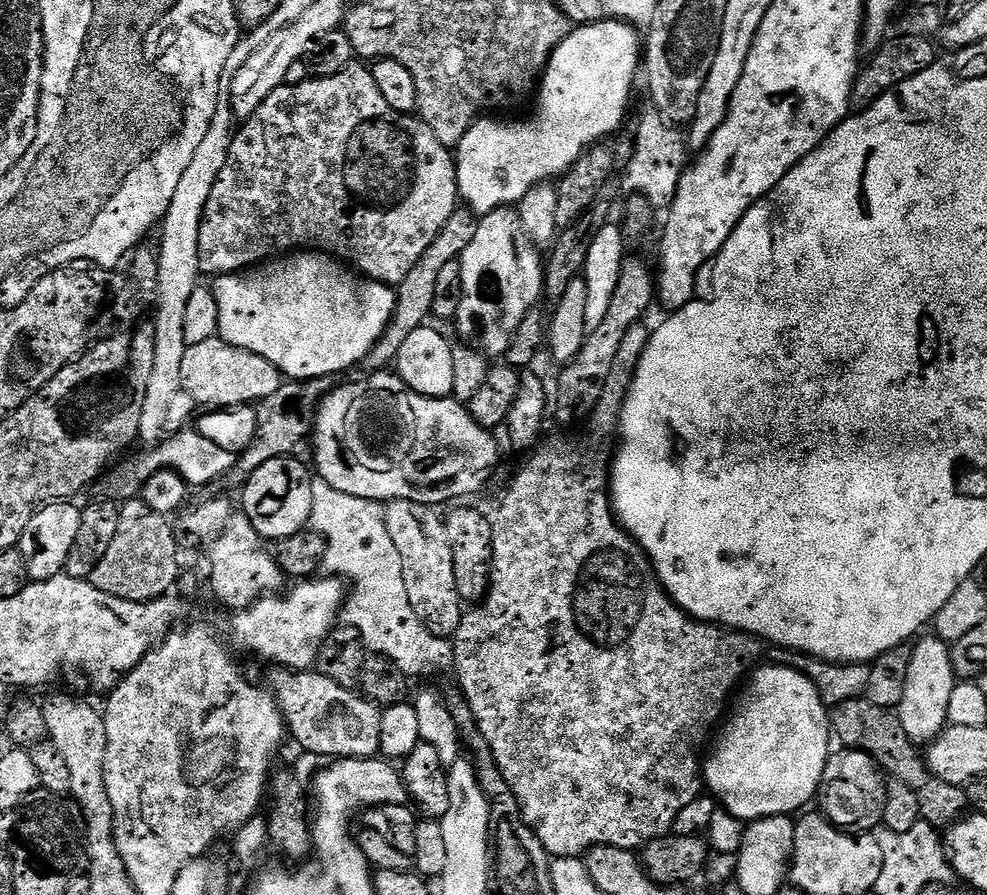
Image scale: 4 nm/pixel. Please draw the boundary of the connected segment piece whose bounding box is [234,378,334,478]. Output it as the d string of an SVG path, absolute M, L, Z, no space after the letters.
M328 378L314 380L288 380L281 383L270 398L259 401L255 405L257 414L257 437L243 453L236 458L235 475L247 478L262 466L262 462L270 462L270 458L296 456L311 441L314 435L316 410L320 401L332 391L333 381Z

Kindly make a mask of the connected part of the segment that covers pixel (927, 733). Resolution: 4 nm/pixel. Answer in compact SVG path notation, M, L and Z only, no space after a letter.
M929 634L924 641L912 649L910 671L906 673L906 690L902 694L902 702L898 715L902 722L902 730L917 745L924 746L936 739L948 724L950 710L950 694L954 694L954 686L958 682L958 673L952 663L952 653L945 641Z

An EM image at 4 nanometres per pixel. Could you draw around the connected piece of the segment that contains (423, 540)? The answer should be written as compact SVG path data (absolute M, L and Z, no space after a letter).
M394 500L385 507L384 524L387 526L387 530L390 533L390 538L392 538L394 541L394 546L396 546L398 549L398 554L401 555L403 581L406 585L406 591L410 599L412 610L414 610L414 614L420 618L420 620L425 624L426 628L432 632L432 634L438 637L449 639L455 635L458 626L461 624L464 606L460 599L460 595L457 592L457 582L455 581L454 577L454 560L453 554L451 553L450 538L447 537L444 524L445 519L442 516L439 517L435 512L437 511L431 505L415 503L413 500Z

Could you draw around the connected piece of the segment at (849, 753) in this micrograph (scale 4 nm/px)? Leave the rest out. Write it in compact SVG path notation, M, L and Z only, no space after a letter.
M843 749L840 752L829 755L826 770L823 772L820 791L823 813L839 829L873 831L881 825L884 817L887 788L885 775L873 757L863 751Z

